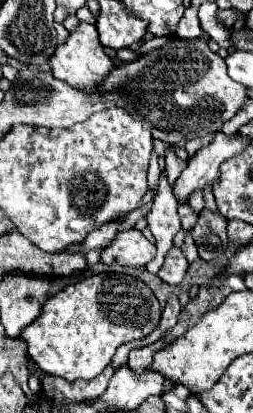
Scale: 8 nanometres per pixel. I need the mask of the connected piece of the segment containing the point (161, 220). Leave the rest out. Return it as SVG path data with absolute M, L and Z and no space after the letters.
M162 170L160 174L160 184L158 184L158 194L152 200L152 208L146 214L148 220L148 230L154 234L158 254L154 260L146 264L146 270L156 274L162 268L166 252L172 248L172 238L180 230L180 216L178 216L178 200L166 182L166 172Z

